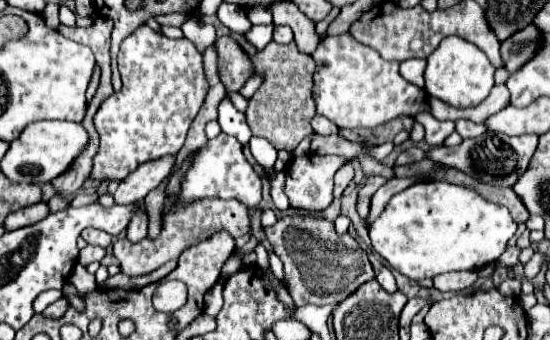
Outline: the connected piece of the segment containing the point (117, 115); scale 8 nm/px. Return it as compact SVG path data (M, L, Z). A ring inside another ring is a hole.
M150 26L138 28L128 36L118 52L122 90L102 102L94 116L100 134L100 150L94 156L94 180L122 180L142 162L174 156L184 144L190 122L198 114L208 80L202 68L202 56L190 40L170 40L158 34L158 48L152 48ZM128 60L128 64L124 64Z

